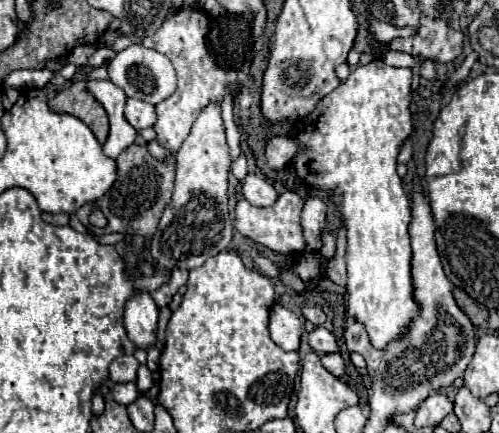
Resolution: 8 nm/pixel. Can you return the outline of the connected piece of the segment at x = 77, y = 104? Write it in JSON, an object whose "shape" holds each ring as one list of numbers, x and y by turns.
{"shape":[[85,80,73,82,69,88,61,90,49,102,49,108,53,112,71,114,71,116,83,120,93,130,95,138,101,144,107,140,107,134,109,134,107,112,103,110,103,106,93,96,89,96,89,92,85,92]]}

